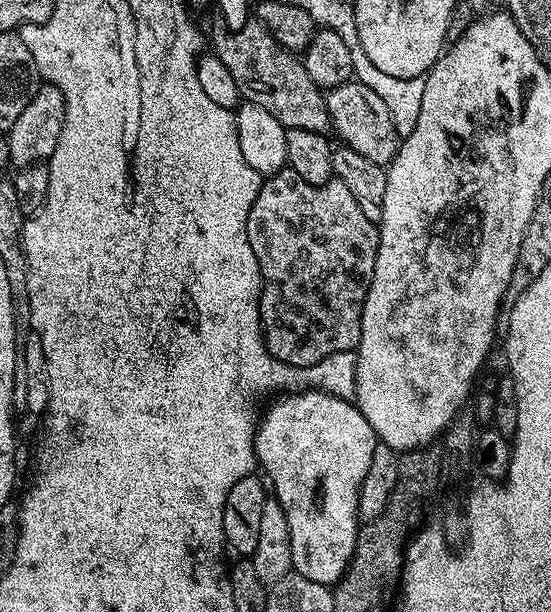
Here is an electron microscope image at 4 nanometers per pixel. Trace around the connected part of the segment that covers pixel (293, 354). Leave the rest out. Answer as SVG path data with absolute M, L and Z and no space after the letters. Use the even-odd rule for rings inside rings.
M286 166L262 183L247 218L247 238L261 271L261 333L273 359L306 368L331 354L354 351L361 341L363 302L375 274L379 228L359 210L351 190L336 178L325 184L303 182Z

